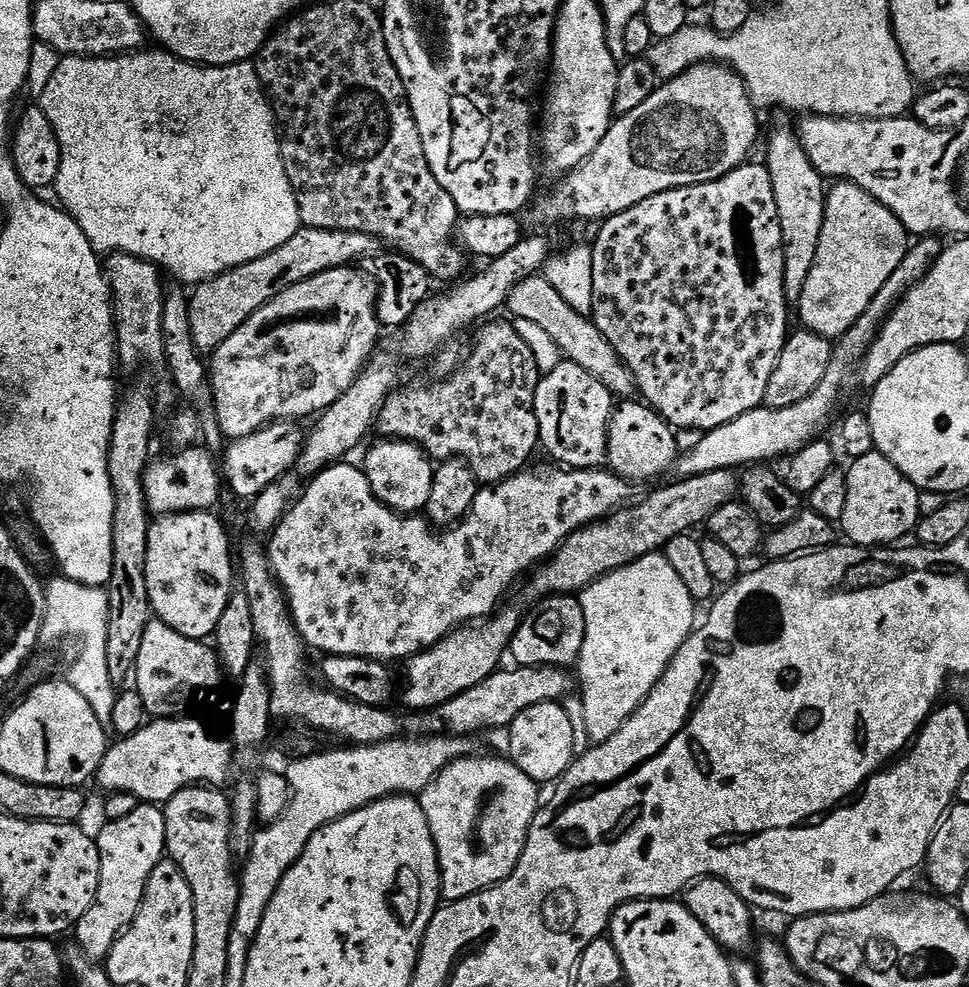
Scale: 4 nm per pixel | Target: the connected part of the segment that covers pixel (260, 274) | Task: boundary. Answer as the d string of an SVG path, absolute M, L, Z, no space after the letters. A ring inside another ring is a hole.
M301 227L299 232L290 238L278 250L258 258L254 262L246 262L237 268L231 268L220 276L207 280L205 284L195 285L188 301L190 314L190 330L193 340L201 354L216 351L238 326L242 326L262 306L266 306L278 294L290 290L298 282L306 282L326 270L347 268L357 262L371 260L382 251L379 236L362 234L361 232L331 232L321 228Z

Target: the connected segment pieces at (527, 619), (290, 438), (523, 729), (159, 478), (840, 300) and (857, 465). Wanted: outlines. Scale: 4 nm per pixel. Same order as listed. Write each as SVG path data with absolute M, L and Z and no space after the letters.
M575 595L550 596L539 601L540 604L532 613L525 615L520 621L518 630L512 639L510 656L522 668L568 668L580 659L582 642L586 638L586 614L582 614L582 606Z
M273 422L267 428L260 428L254 434L227 445L228 484L232 487L234 495L241 496L245 502L251 502L256 499L258 494L262 494L262 490L266 490L266 486L270 486L275 480L281 480L297 467L300 452L304 449L306 441L306 432L300 429L298 425L299 423L296 422Z
M560 702L539 704L530 706L530 710L522 710L522 714L518 714L518 718L514 718L514 722L508 725L506 735L507 755L512 763L540 786L559 781L578 755L574 750L574 725L570 723L570 717Z
M203 446L177 451L176 456L153 459L144 471L148 511L153 517L176 516L180 512L207 512L220 500L220 472L214 456Z
M836 182L824 197L824 221L818 238L818 254L800 295L798 311L807 331L837 341L866 314L874 294L902 262L906 251L906 233L896 215L878 204L876 199L857 184Z
M873 451L847 465L846 510L842 510L839 527L853 545L861 548L892 546L920 523L918 498L921 489L909 482L882 453Z

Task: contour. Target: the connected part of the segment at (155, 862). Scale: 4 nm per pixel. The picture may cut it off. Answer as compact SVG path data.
M140 802L134 810L121 814L116 820L108 820L105 825L100 836L95 837L100 851L100 885L96 903L86 910L74 929L75 947L93 962L107 961L110 950L114 950L114 942L118 942L120 935L134 922L142 906L150 874L154 874L154 866L158 866L166 856L163 807Z

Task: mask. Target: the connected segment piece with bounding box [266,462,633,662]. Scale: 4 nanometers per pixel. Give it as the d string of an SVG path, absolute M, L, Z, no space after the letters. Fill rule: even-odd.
M341 462L307 481L299 500L293 504L291 510L282 518L266 544L268 560L272 564L272 573L280 581L284 595L288 597L288 608L292 611L292 621L296 624L296 633L304 639L309 649L317 648L324 656L357 656L367 660L393 662L392 660L407 661L410 656L417 656L427 648L433 648L438 641L446 638L457 628L463 628L473 622L483 621L493 615L505 603L504 595L516 584L519 576L527 577L541 562L549 559L563 546L566 538L580 528L602 520L612 515L617 508L625 507L626 502L633 499L633 485L611 470L599 468L577 468L575 470L556 470L560 472L532 472L525 470L515 476L506 478L501 484L489 484L481 487L479 494L474 498L474 506L459 524L447 529L441 535L433 529L427 519L420 514L401 514L388 508L370 490L370 482L366 478L363 467L356 468L352 462Z

